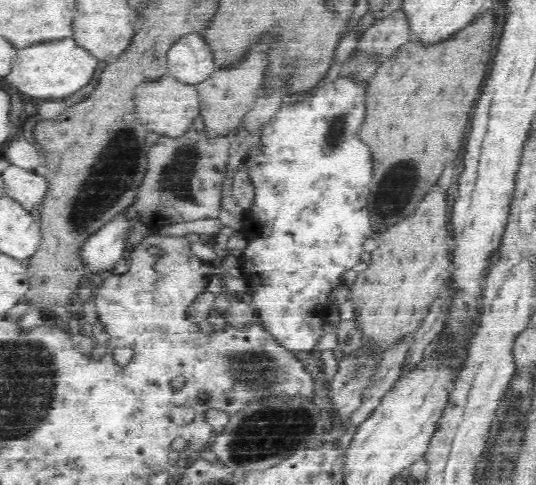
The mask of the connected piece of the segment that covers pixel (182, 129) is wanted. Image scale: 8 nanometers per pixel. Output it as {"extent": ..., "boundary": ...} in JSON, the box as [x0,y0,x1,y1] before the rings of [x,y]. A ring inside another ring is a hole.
{"extent":[133,75,200,138],"boundary":[[[163,75],[133,87],[135,113],[148,130],[168,137],[179,138],[189,130],[193,119],[200,114],[200,93],[193,84],[185,84],[174,76]]]}

